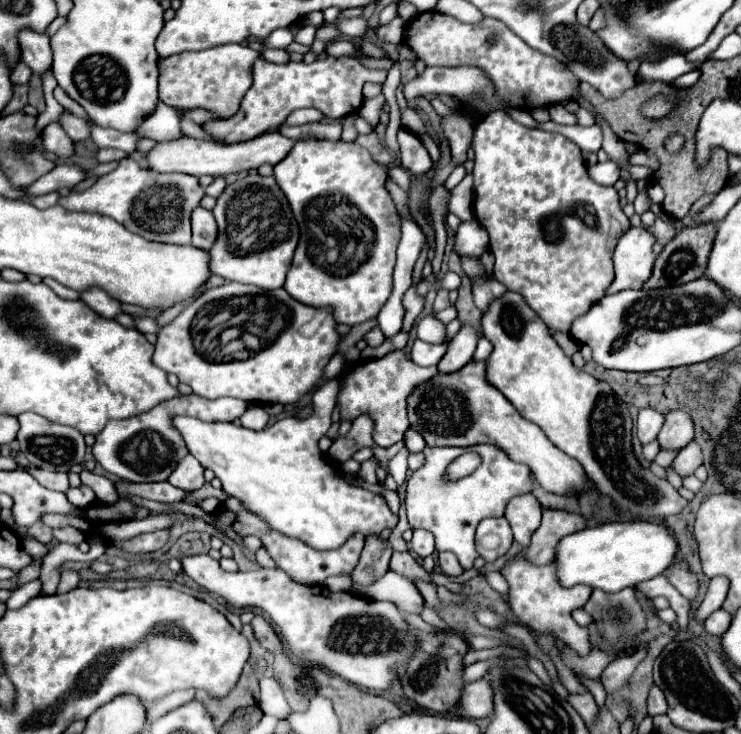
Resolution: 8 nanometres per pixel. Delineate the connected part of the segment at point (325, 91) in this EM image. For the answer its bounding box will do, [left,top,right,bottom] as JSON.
[206,56,388,144]

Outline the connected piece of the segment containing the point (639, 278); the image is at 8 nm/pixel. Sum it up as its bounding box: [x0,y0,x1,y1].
[608,228,654,294]

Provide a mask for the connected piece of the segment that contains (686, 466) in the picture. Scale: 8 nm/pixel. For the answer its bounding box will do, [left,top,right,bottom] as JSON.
[672,440,702,476]

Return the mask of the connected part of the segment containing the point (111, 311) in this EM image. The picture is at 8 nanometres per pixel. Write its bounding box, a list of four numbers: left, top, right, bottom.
[80,288,122,318]

